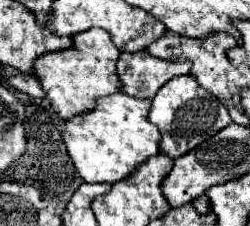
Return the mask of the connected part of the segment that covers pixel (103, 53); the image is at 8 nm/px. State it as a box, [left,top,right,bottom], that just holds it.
[34,29,122,119]

